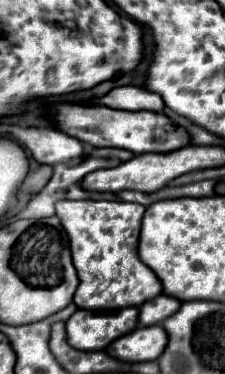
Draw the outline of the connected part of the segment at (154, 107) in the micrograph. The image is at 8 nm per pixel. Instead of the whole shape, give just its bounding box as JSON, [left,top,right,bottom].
[96,86,164,112]

